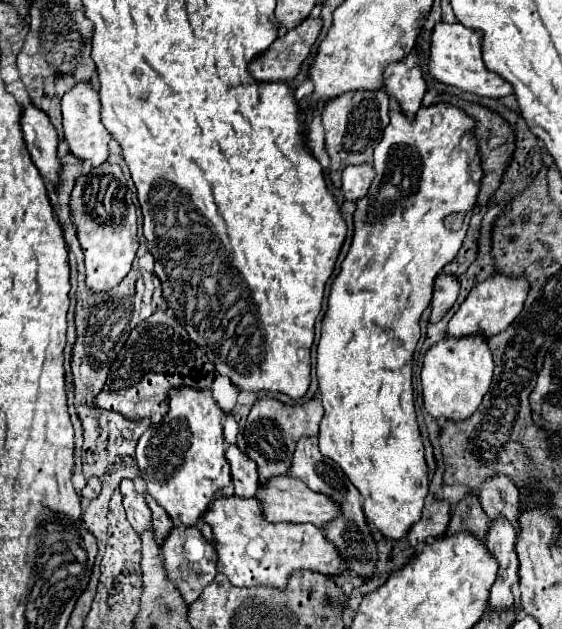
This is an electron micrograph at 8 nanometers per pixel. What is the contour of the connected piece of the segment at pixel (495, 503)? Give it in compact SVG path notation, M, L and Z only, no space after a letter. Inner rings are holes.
M495 475L495 479L487 479L483 487L479 487L481 507L489 519L497 515L505 515L513 527L517 527L519 517L519 489L507 475Z

